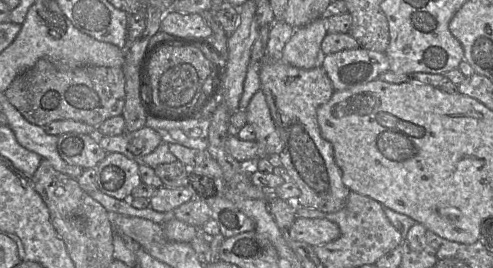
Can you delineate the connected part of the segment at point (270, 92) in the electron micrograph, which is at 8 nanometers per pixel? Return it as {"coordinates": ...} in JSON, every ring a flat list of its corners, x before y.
{"coordinates":[[281,58,265,59,260,68,260,89,265,95,271,117,283,142,279,154,287,177,300,190,295,200,297,206,315,208,324,213,342,209,350,190,342,181,342,171,335,162,332,144,321,135,317,109,334,93,327,73,320,64,303,69,284,63]]}

